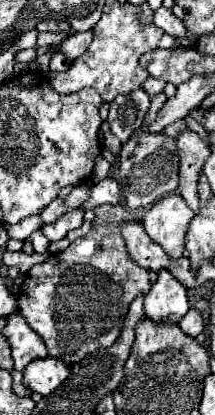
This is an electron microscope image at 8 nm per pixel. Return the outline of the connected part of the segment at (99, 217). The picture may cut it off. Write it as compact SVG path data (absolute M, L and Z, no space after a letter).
M100 205L94 209L94 213L96 213L96 219L92 223L90 233L70 243L66 251L50 255L46 263L34 265L28 271L18 295L18 313L42 337L48 349L48 355L62 359L68 365L78 363L80 359L84 359L86 355L90 355L100 347L110 347L122 331L132 299L136 299L136 295L146 295L150 291L148 271L132 263L132 259L128 257L124 239L120 235L120 223L138 221L136 215L120 205Z

